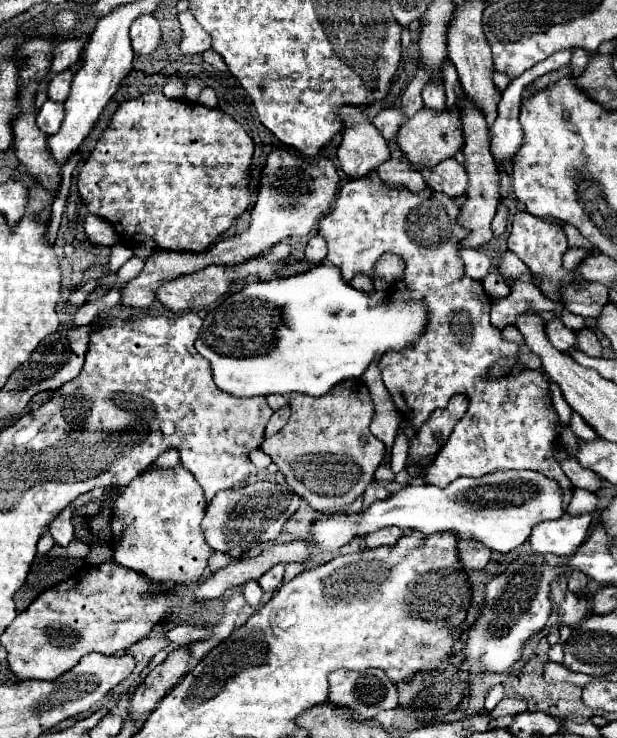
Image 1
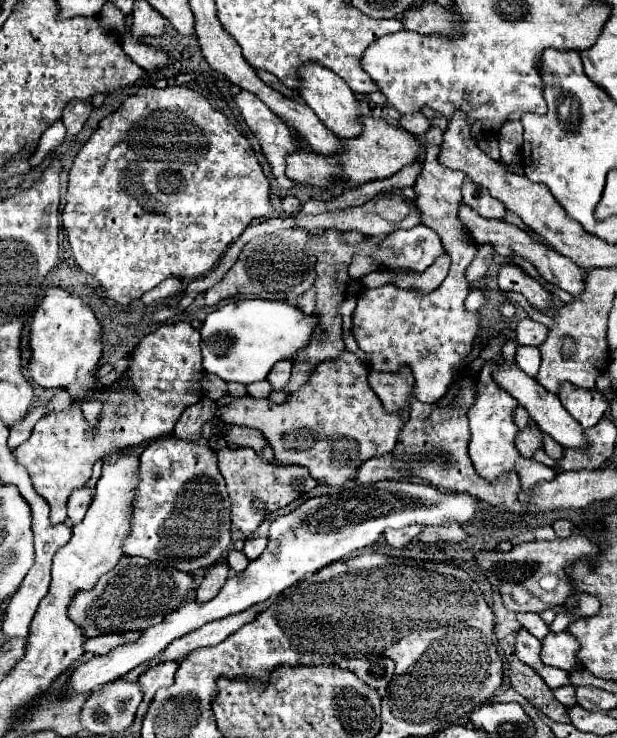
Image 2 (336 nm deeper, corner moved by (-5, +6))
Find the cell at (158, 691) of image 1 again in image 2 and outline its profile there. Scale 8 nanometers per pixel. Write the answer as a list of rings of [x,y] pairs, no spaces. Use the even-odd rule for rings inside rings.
[[[215,564],[207,572],[207,576],[199,584],[199,588],[195,590],[195,602],[205,604],[205,602],[213,600],[219,594],[219,590],[223,588],[223,584],[227,582],[227,578],[229,578],[229,566],[227,564]]]

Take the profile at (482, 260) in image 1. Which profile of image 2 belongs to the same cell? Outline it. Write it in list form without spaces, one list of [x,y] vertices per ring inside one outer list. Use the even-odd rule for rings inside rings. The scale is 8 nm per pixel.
[[[417,226],[385,236],[381,252],[377,252],[373,258],[381,264],[383,270],[409,268],[413,272],[423,272],[425,266],[433,264],[433,260],[444,251],[441,239],[435,231],[427,226]]]

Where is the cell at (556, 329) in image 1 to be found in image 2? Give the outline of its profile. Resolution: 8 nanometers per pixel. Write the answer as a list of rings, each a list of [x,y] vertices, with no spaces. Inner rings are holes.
[[[523,318],[515,330],[515,342],[517,344],[527,344],[527,346],[541,346],[541,342],[547,340],[549,328],[531,320],[531,318]]]

